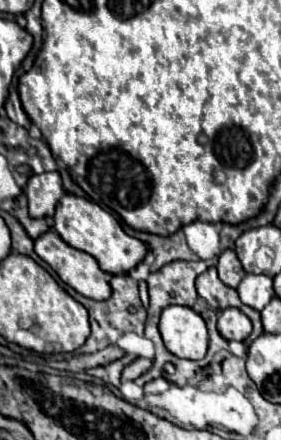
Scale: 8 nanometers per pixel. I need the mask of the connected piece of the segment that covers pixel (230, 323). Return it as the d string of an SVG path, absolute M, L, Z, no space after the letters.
M225 308L219 312L217 330L225 340L245 340L251 334L251 320L237 308Z

